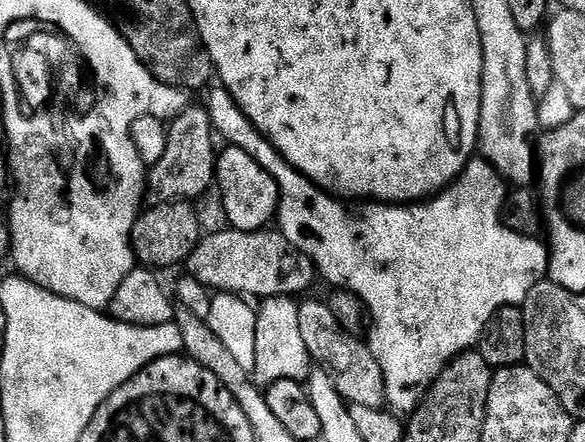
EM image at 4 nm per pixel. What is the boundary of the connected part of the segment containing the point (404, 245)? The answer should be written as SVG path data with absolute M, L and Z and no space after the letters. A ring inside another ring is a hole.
M215 86L206 93L207 101L205 107L211 118L211 126L215 129L220 137L227 139L226 143L233 148L245 150L249 158L253 158L259 165L267 171L277 182L279 187L279 210L277 213L277 228L282 232L297 250L301 250L315 264L318 275L323 276L335 288L347 288L351 292L358 292L359 297L365 302L367 314L369 317L369 347L373 358L377 358L377 366L381 366L381 374L385 378L385 394L387 395L387 404L390 405L396 413L410 414L415 411L416 406L420 404L427 396L427 391L435 384L435 379L445 370L445 366L462 352L474 349L478 345L479 338L483 331L487 329L487 323L495 317L495 313L501 308L508 306L519 306L529 290L540 283L541 278L548 275L547 261L549 259L549 248L542 239L533 236L522 236L513 230L509 230L503 225L503 203L507 197L509 188L505 183L499 171L496 170L488 160L482 158L473 158L465 166L465 170L449 187L443 191L435 193L434 196L412 202L409 204L380 204L378 202L344 202L336 198L330 192L324 192L318 188L309 178L302 176L285 158L277 151L271 143L249 122L249 118L237 106L237 102L228 94L226 88Z

